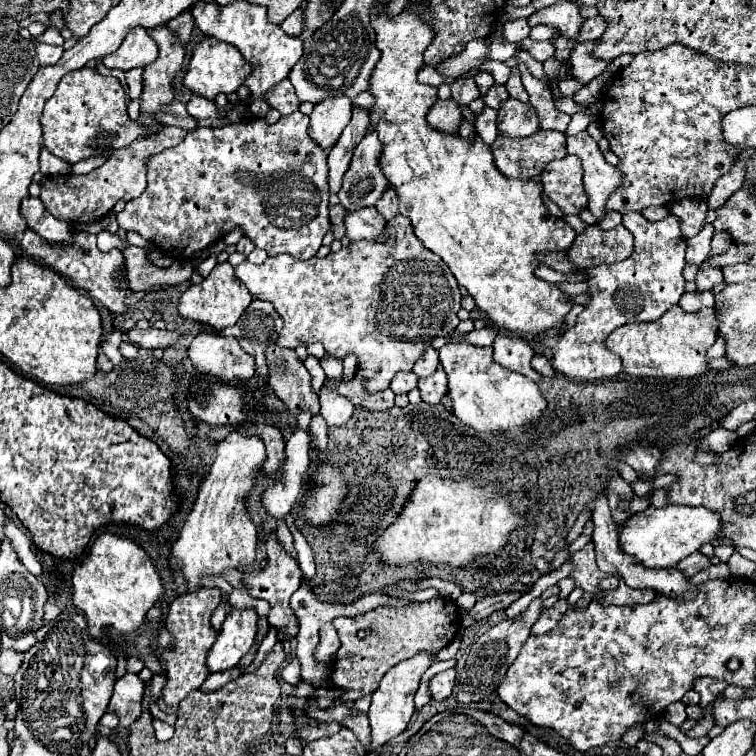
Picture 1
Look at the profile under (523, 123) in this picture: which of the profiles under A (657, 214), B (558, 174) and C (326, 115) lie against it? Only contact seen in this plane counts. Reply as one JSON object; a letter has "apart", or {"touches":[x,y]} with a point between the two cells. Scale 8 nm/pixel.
{"A":"apart","B":"apart","C":"apart"}

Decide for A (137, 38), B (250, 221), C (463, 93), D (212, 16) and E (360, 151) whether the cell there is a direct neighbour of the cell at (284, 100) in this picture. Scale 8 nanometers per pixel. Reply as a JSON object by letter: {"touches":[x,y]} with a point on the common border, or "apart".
{"A":"apart","B":{"touches":[290,113]},"C":"apart","D":{"touches":[271,88]},"E":"apart"}

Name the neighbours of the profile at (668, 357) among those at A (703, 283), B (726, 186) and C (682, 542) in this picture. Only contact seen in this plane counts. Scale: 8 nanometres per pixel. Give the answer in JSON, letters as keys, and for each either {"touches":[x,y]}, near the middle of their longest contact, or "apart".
{"A":"apart","B":"apart","C":"apart"}

